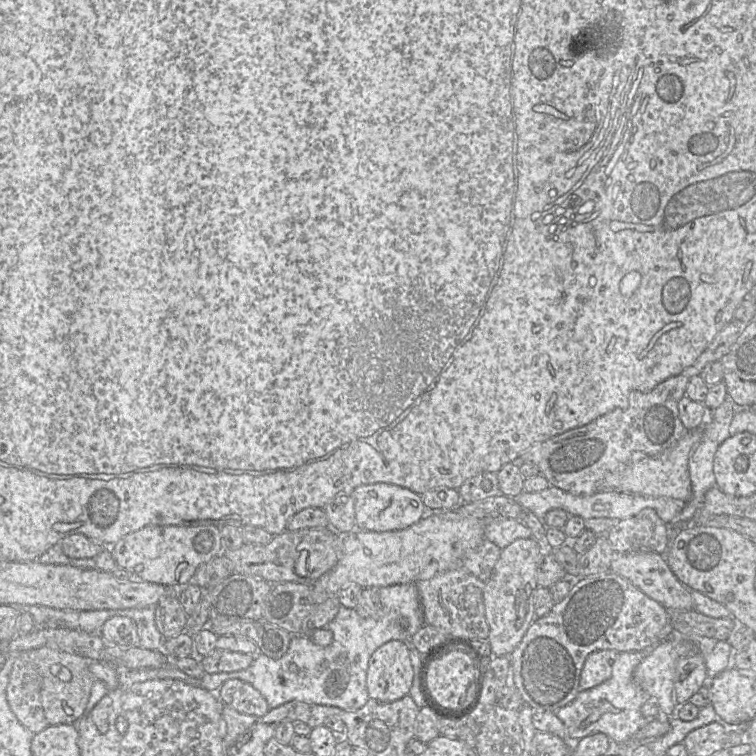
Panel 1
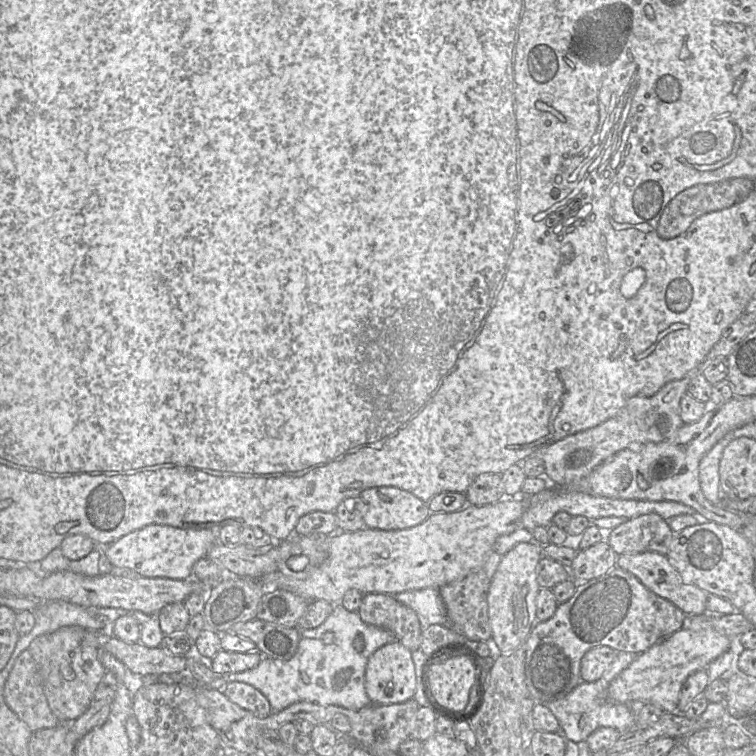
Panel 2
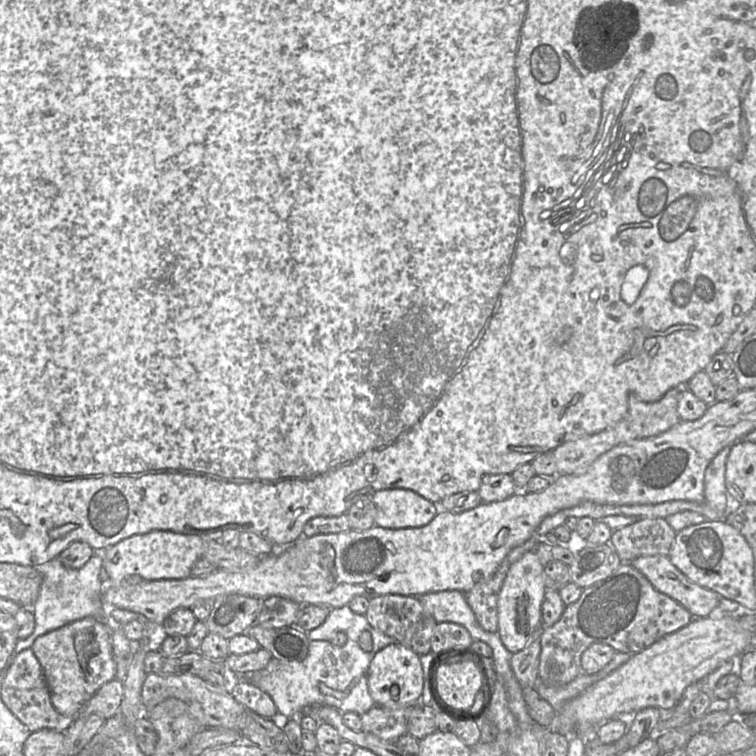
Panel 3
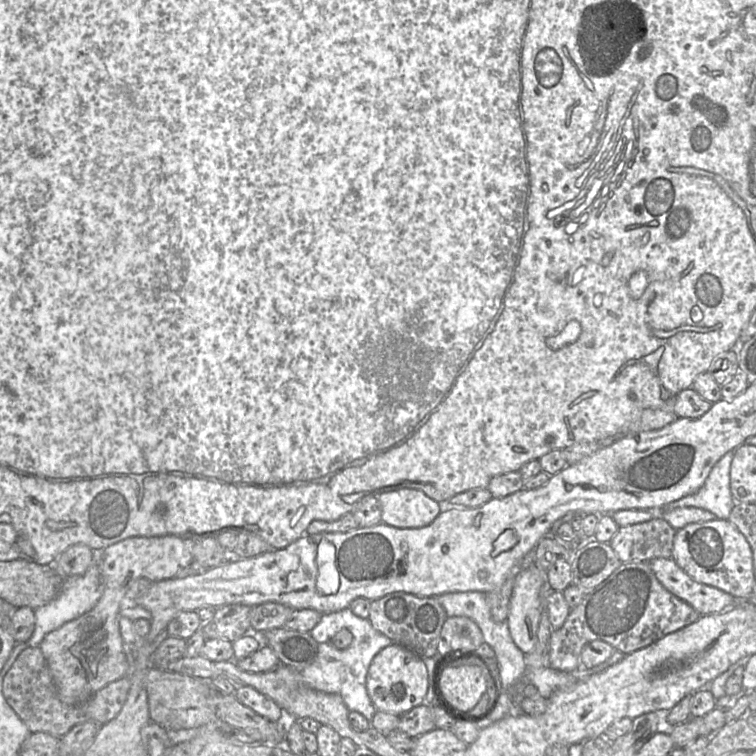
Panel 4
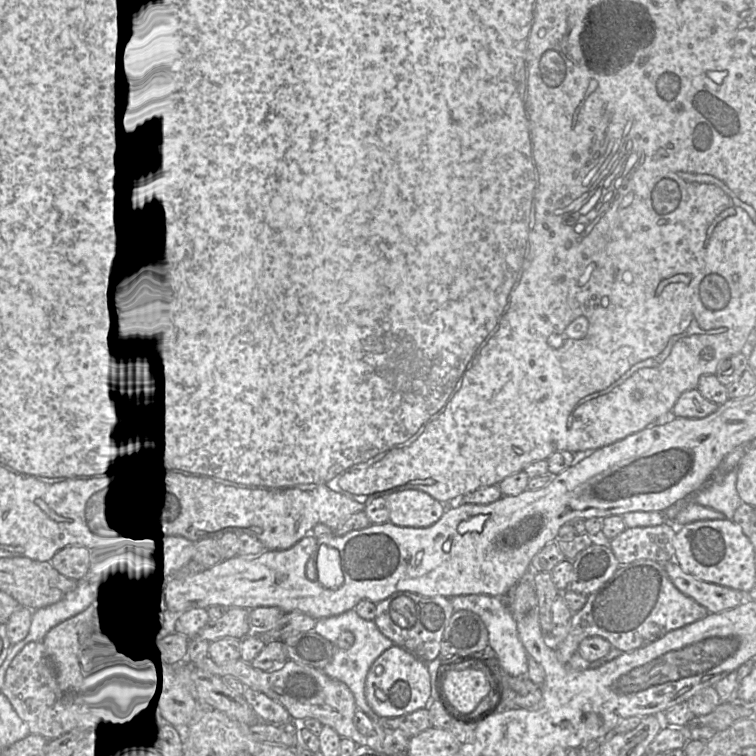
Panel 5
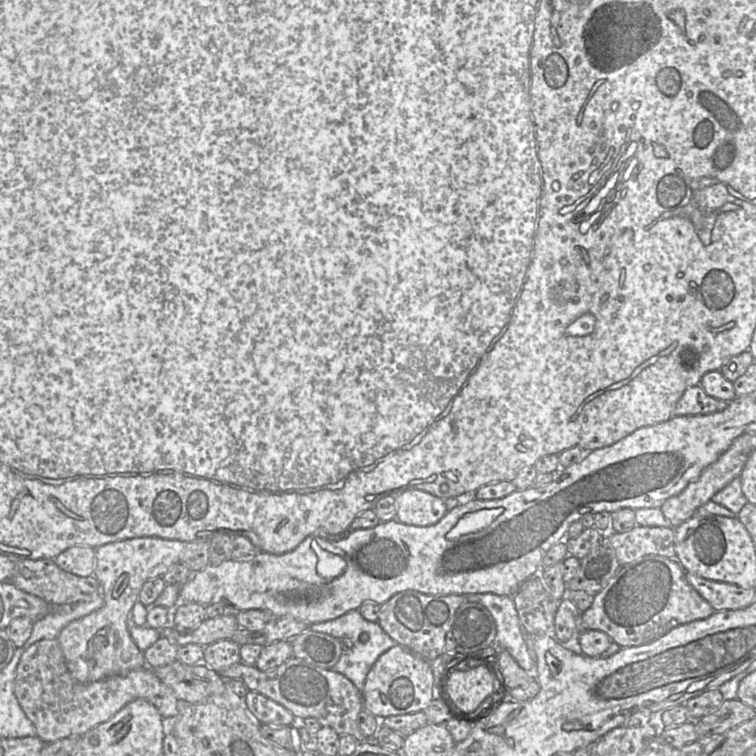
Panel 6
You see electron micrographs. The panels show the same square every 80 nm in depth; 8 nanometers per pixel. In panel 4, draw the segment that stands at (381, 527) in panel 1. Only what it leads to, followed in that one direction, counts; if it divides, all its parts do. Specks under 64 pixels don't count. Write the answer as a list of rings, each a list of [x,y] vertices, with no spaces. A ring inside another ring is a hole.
[[[401,488],[377,495],[381,522],[396,528],[420,528],[442,512],[440,504],[420,490]]]

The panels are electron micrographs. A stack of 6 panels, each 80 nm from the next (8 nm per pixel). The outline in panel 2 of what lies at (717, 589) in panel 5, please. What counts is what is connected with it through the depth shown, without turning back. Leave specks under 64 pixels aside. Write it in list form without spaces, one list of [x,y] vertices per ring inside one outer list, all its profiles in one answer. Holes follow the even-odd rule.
[[[657,552],[623,554],[617,557],[616,566],[628,571],[656,595],[670,601],[686,616],[702,615],[706,612],[708,591],[686,584],[679,572],[669,563],[667,556]]]

